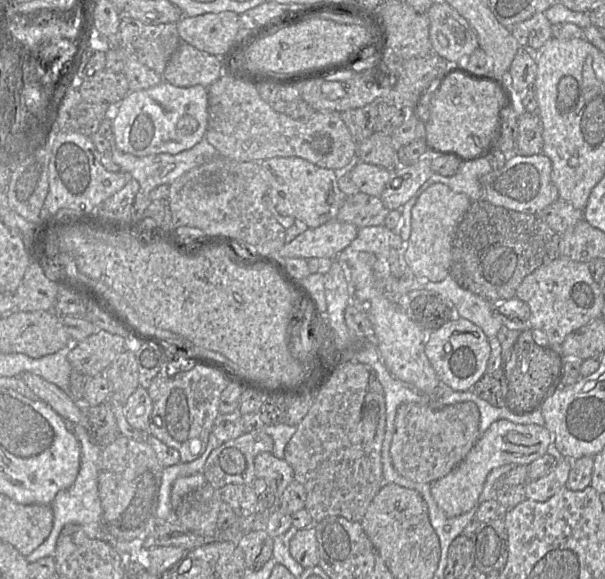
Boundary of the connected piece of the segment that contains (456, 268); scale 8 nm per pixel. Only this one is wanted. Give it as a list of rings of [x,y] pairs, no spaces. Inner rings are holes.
[[[485,199],[471,202],[452,241],[449,275],[463,289],[490,304],[499,304],[515,297],[523,279],[540,266],[560,257],[560,235],[551,229],[539,215],[525,214],[491,204]]]

